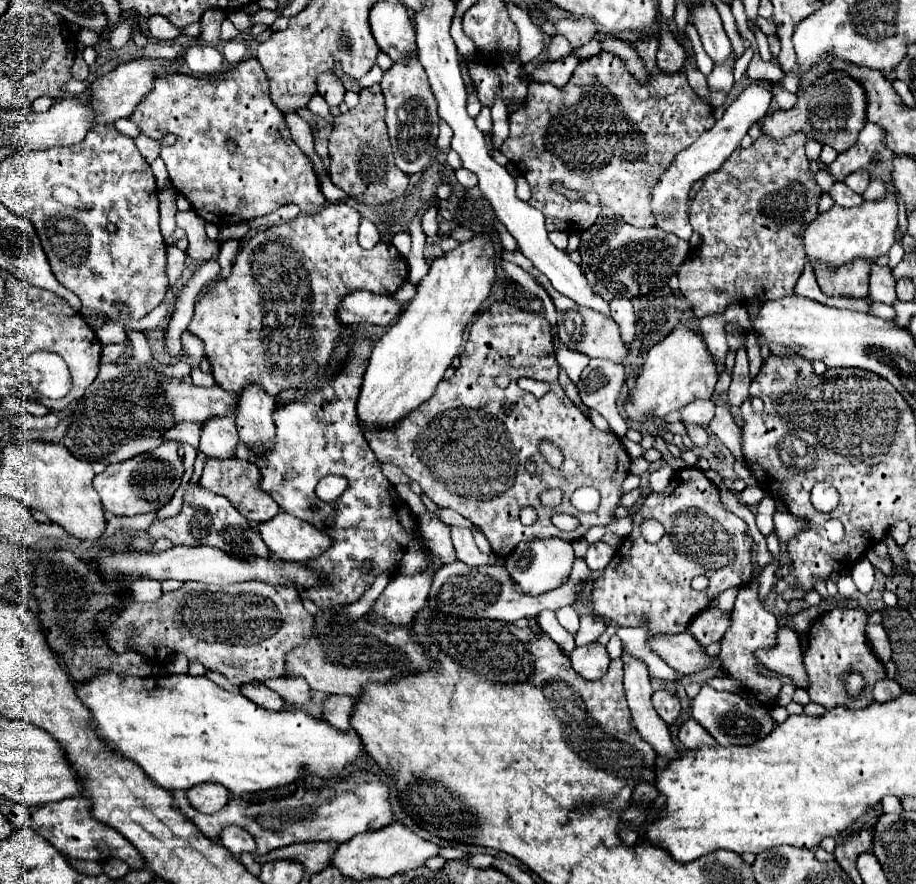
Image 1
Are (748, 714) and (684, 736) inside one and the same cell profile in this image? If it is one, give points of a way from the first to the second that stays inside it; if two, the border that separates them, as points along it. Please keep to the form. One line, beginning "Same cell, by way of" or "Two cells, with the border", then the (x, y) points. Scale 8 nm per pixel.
Two cells, with the border (692, 718), (707, 729), (712, 738), (715, 738), (716, 744)

